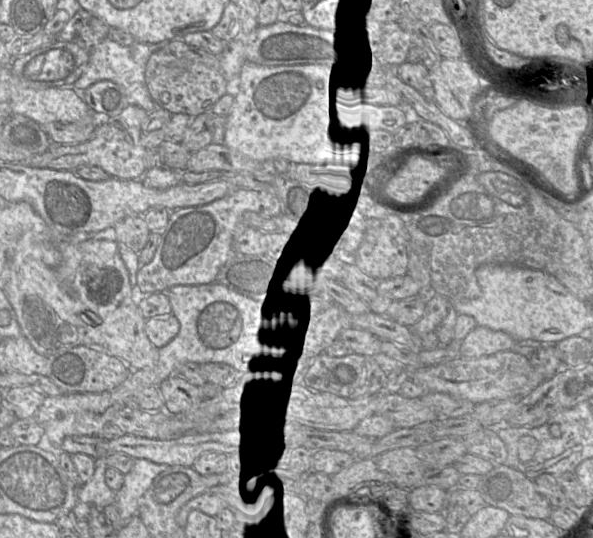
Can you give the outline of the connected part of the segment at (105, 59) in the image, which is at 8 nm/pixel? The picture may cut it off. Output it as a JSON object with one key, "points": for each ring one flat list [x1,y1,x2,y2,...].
{"points":[[110,37,105,38,101,41,95,48,90,52,90,61,89,64,82,74,82,76,74,83,72,86,77,92,81,93,96,82,99,81,113,81,114,83,118,84,124,89,124,93,126,95,126,99,129,105,134,105,143,108,148,113,162,109,158,104,156,104,150,94,148,92,146,81,145,81,145,68,149,57,157,50,162,48,164,44,167,42,162,43,141,43,135,42,133,45,126,46,120,45,119,43,115,42]]}

